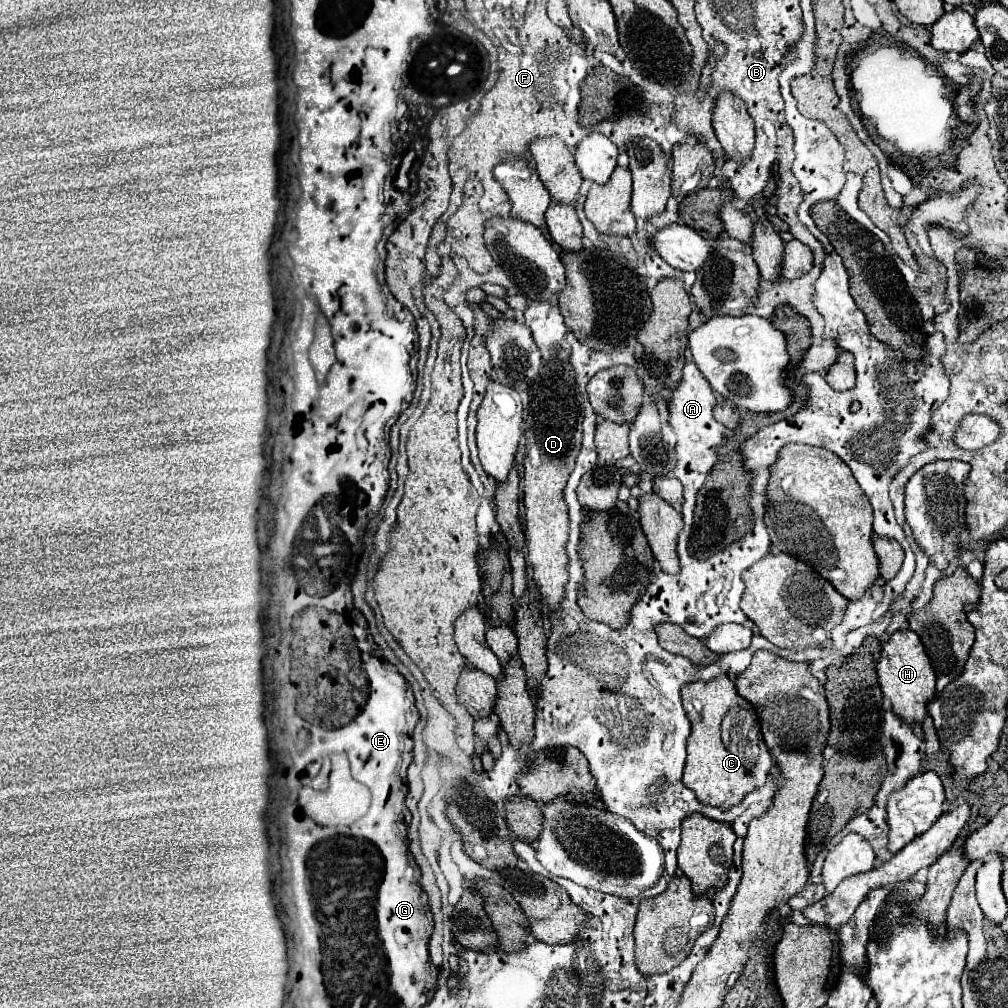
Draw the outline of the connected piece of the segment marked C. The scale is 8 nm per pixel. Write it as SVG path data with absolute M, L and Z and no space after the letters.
M720 674L706 684L686 684L682 688L682 704L692 722L682 782L696 794L698 802L726 810L762 788L768 780L772 758L760 734L756 710L736 692L732 680Z

